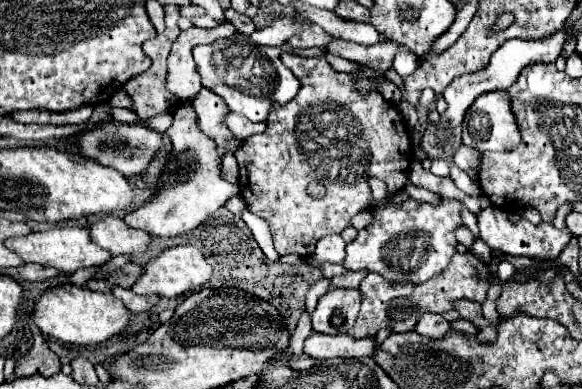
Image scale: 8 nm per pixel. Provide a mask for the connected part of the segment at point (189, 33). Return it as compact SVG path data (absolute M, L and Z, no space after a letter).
M227 22L213 30L189 28L181 32L167 58L167 90L175 92L175 96L181 100L193 100L201 90L201 76L197 74L191 50L197 44L209 44L217 38L230 38L236 31L235 26Z

